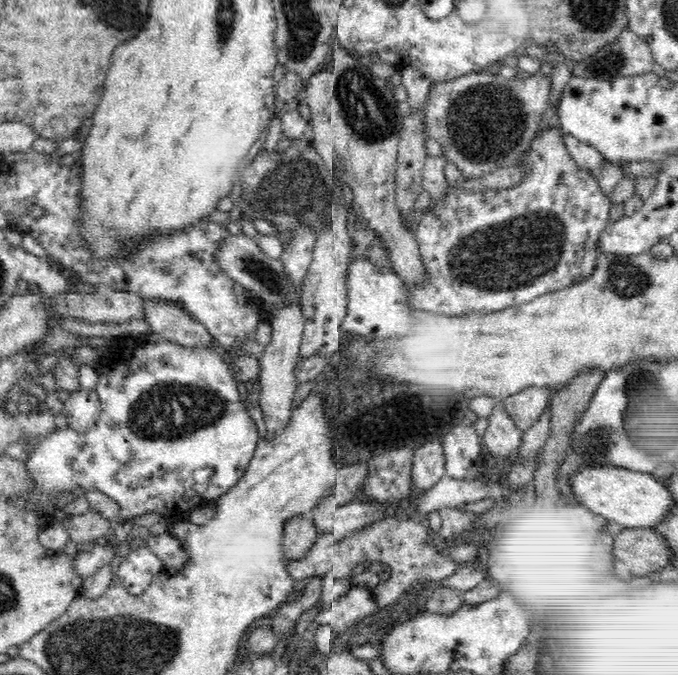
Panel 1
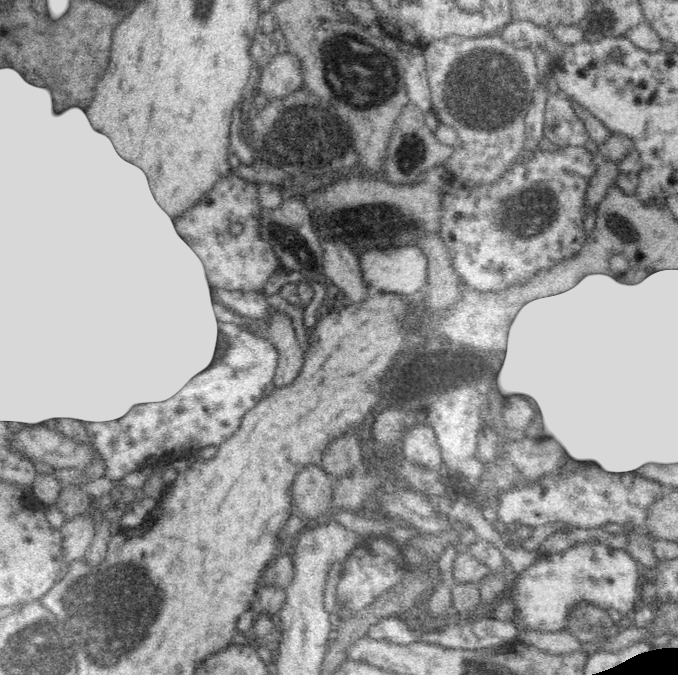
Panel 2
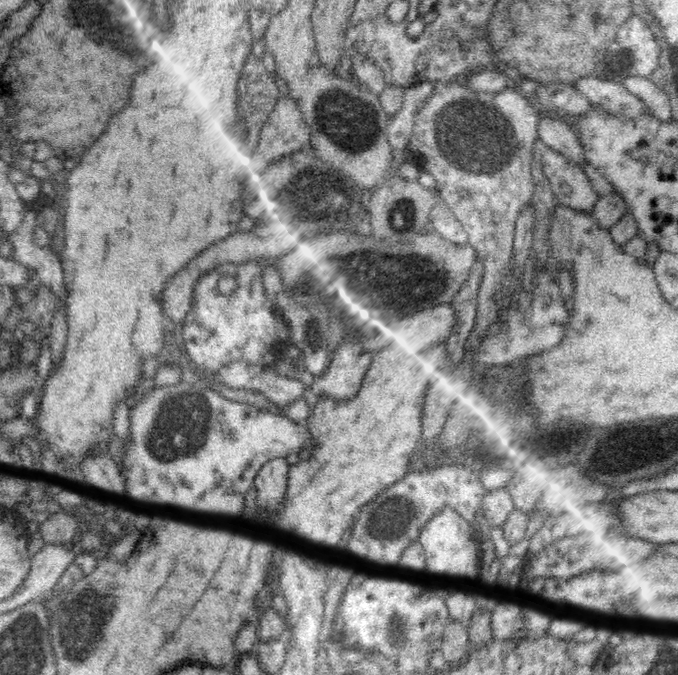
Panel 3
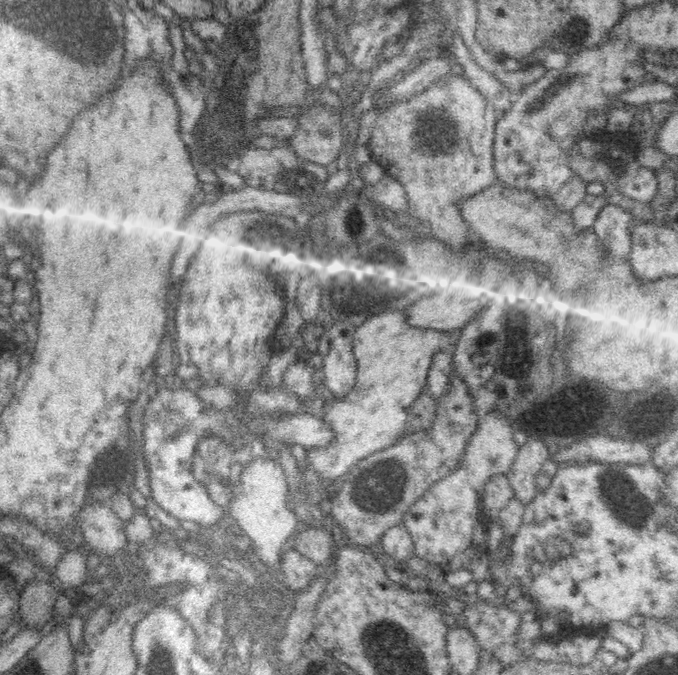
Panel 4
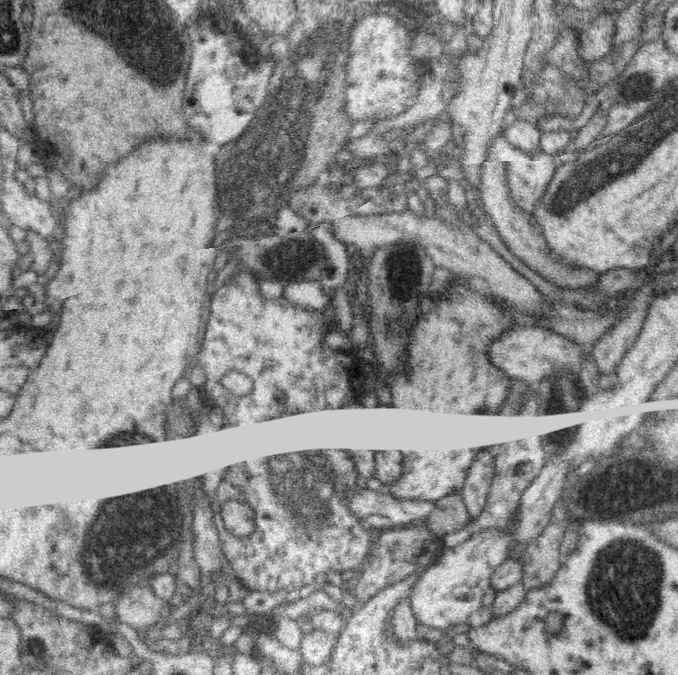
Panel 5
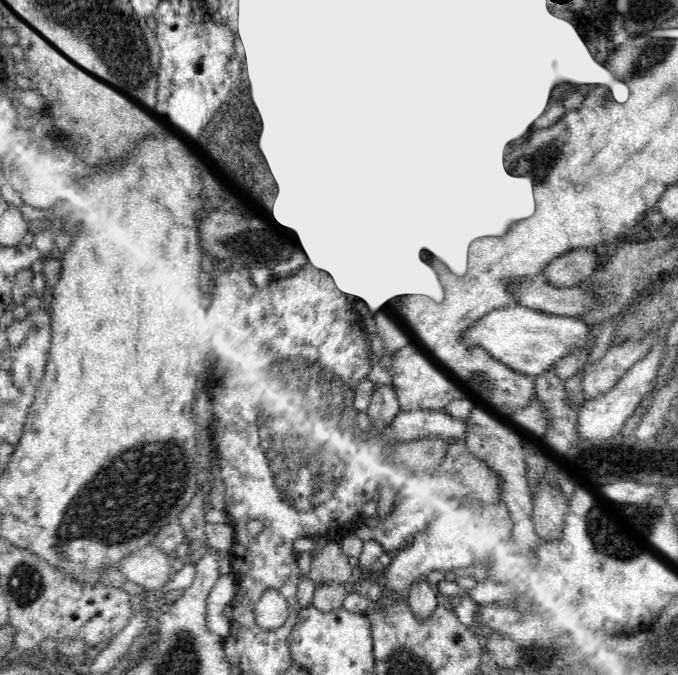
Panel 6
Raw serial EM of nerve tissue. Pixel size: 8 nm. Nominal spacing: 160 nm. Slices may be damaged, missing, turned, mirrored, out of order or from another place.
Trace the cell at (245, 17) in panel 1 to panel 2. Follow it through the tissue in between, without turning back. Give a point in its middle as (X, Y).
(155, 136)

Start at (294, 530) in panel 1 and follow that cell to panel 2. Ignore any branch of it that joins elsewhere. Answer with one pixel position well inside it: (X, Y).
(313, 492)

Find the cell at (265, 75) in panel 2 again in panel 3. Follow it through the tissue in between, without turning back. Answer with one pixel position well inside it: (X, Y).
(286, 130)

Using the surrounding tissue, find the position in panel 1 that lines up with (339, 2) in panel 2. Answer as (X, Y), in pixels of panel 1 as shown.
(347, 36)

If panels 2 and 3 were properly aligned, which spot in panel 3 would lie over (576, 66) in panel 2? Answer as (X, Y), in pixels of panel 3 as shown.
(581, 117)

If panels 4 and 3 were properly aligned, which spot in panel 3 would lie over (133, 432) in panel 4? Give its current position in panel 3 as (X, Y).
(145, 447)

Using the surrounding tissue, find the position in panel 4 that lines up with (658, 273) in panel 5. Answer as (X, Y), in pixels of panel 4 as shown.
(598, 195)

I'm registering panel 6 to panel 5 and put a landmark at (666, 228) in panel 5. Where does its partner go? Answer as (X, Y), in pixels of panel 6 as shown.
(649, 184)

